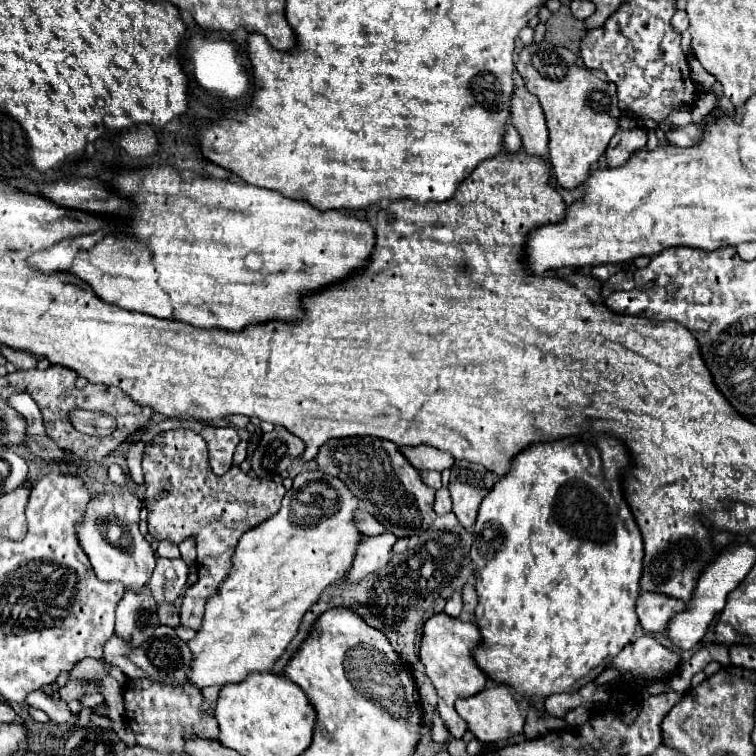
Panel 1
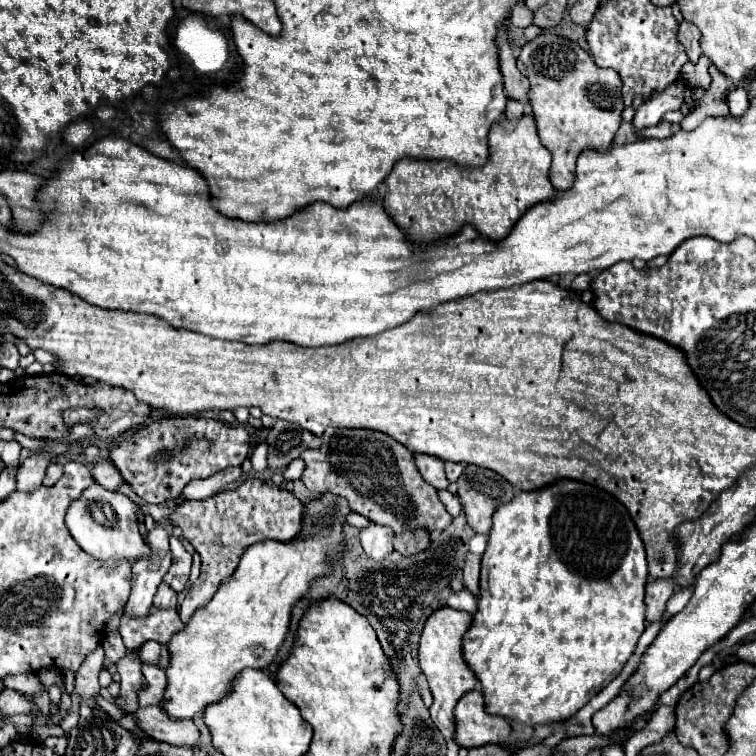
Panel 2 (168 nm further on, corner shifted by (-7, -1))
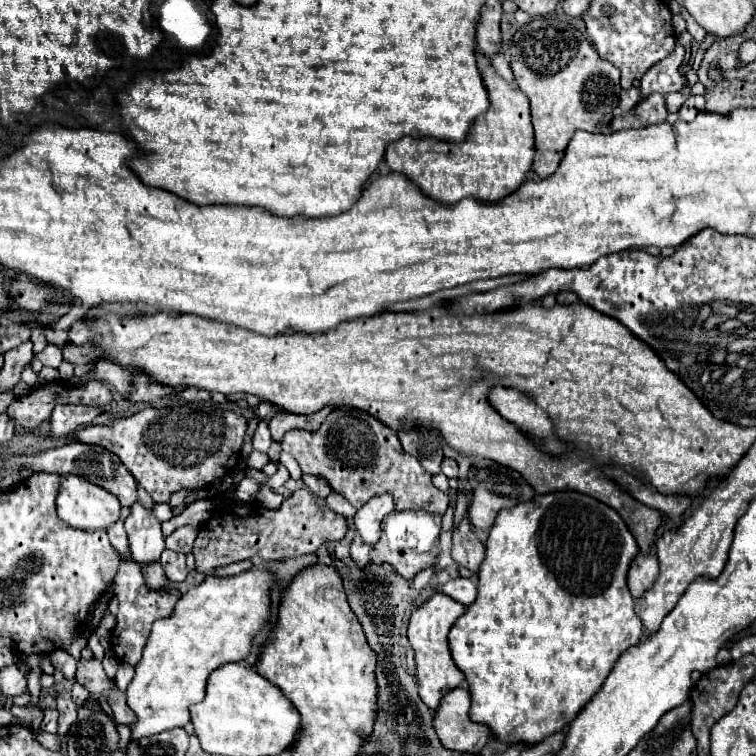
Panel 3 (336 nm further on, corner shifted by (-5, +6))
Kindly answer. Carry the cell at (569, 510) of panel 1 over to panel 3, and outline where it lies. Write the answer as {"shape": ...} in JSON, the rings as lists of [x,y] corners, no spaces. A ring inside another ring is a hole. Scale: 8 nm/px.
{"shape":[[[554,491],[546,495],[536,495],[530,503],[518,503],[518,507],[506,509],[498,513],[498,519],[494,527],[488,533],[486,541],[486,559],[480,565],[478,571],[478,587],[476,601],[466,607],[466,613],[454,623],[448,635],[450,653],[460,667],[460,671],[466,675],[468,689],[472,695],[472,707],[470,707],[470,719],[476,723],[484,723],[492,729],[492,733],[506,743],[524,741],[528,745],[534,745],[548,735],[554,735],[562,731],[576,713],[594,697],[594,693],[604,685],[606,677],[610,675],[614,663],[618,657],[632,645],[636,645],[642,637],[642,621],[636,615],[634,599],[630,591],[626,591],[626,571],[630,569],[630,563],[634,561],[634,555],[638,553],[638,543],[634,543],[632,533],[628,531],[626,523],[614,511],[612,507],[600,503],[598,499],[590,495],[582,495],[578,491]]]}

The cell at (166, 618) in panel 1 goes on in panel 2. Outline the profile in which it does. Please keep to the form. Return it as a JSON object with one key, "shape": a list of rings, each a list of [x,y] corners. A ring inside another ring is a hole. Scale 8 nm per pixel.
{"shape":[[[162,582],[154,596],[154,604],[160,608],[176,608],[176,592],[166,582]]]}

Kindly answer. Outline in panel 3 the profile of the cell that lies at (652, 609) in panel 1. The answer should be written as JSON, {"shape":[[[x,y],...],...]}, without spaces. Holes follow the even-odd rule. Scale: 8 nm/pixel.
{"shape":[[[654,549],[646,555],[642,555],[642,553],[636,555],[636,559],[632,561],[630,571],[628,571],[628,589],[630,589],[632,597],[640,599],[654,585],[658,573],[660,573],[660,567],[658,567],[658,557],[656,557]]]}

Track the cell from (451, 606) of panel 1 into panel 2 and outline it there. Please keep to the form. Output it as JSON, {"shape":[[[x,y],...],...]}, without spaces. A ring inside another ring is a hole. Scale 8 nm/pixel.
{"shape":[[[460,590],[460,592],[452,592],[448,598],[448,606],[456,608],[456,610],[464,610],[468,614],[474,614],[478,608],[478,600],[470,590]]]}

